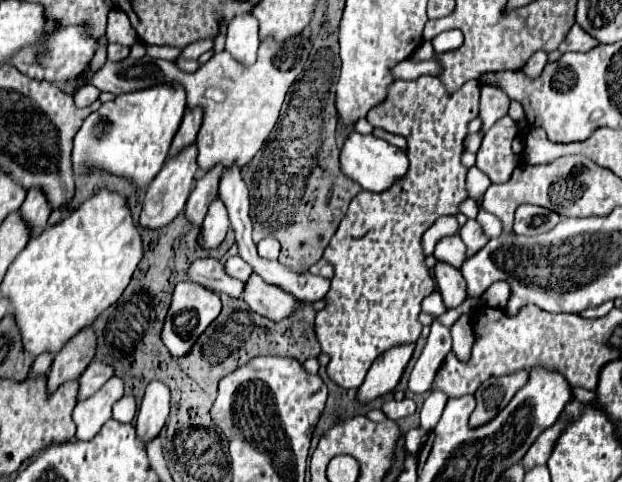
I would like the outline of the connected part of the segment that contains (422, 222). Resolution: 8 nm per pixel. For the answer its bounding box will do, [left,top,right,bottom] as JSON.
[315,75,481,389]

